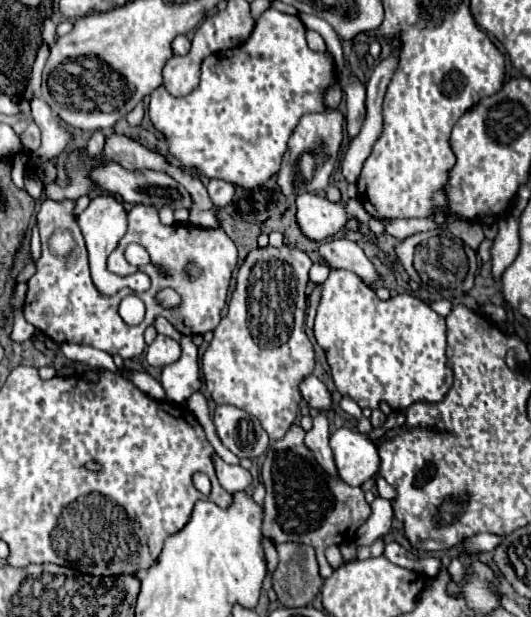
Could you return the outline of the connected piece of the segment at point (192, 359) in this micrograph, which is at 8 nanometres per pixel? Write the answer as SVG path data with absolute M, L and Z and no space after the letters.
M186 337L182 357L162 369L160 383L166 391L166 399L174 403L184 403L194 391L200 389L198 347L192 343L192 337Z

